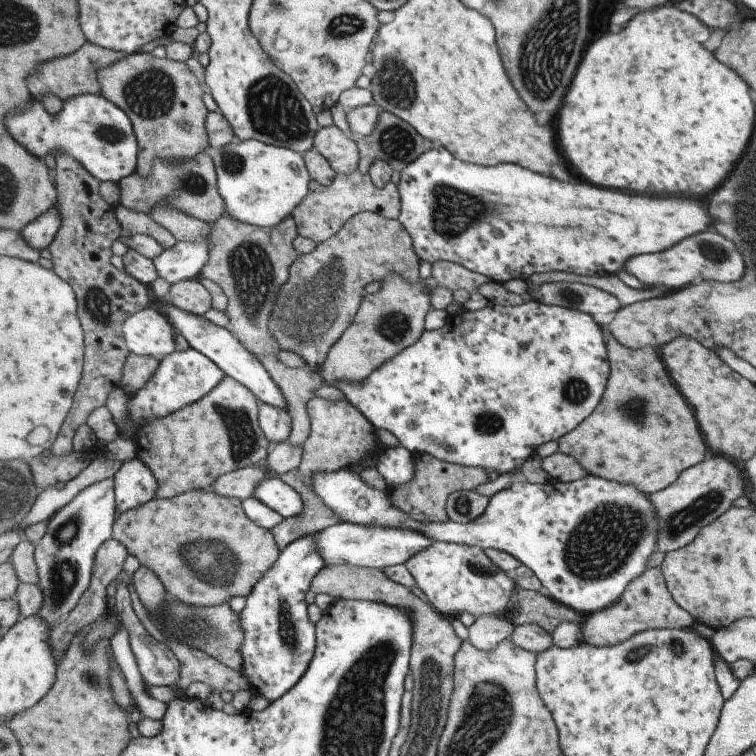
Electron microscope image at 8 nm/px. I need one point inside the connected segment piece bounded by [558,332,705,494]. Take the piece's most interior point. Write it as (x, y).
(644, 433)

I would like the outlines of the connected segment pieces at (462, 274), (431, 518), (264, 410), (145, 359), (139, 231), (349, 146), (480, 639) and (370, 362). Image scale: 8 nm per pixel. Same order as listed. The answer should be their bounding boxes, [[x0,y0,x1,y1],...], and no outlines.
[[431,261,488,294],[387,452,489,523],[257,400,294,443],[120,352,160,395],[116,204,178,249],[314,124,361,174],[467,616,515,651],[316,275,431,386]]

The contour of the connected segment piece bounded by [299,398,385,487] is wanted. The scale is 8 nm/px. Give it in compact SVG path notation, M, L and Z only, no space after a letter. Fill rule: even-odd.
M317 398L308 405L310 412L312 431L309 440L304 444L304 455L299 470L308 487L314 486L314 475L322 472L340 471L351 465L360 463L367 455L375 453L377 456L385 448L375 435L376 427L356 407L345 401L332 401L331 399Z

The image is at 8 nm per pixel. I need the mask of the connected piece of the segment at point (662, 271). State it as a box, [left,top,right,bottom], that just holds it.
[625,229,745,292]

